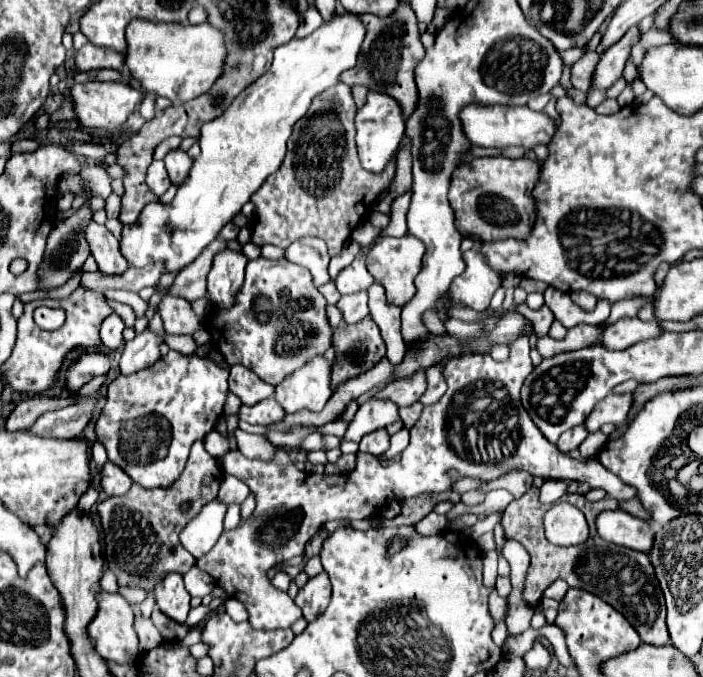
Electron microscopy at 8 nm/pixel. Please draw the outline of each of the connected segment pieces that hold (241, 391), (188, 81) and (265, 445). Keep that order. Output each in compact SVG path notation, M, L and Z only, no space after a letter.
M232 365L230 369L230 391L240 397L244 405L256 405L258 401L270 397L274 393L274 387L256 377L250 369L244 369L242 365Z
M132 19L126 31L128 49L124 55L124 69L130 71L142 87L158 97L174 103L186 103L200 93L206 93L216 77L220 77L224 61L224 43L220 31L208 23L154 23L148 19Z
M236 427L234 437L236 437L236 441L238 441L240 451L242 451L246 457L268 459L268 457L272 457L272 453L274 453L274 447L272 447L272 445L266 441L266 437L262 437L262 435L250 435L250 433L242 431L240 427Z

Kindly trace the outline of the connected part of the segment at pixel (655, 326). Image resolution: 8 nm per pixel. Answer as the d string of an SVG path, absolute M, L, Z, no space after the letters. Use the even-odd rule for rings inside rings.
M624 317L624 319L606 327L602 343L610 351L622 351L622 349L628 349L630 345L636 345L640 341L660 337L662 333L664 331L656 319L654 321L640 321L640 319Z

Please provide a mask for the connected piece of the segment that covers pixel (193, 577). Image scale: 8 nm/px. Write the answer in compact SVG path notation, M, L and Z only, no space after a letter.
M192 567L186 575L184 575L184 583L186 583L186 589L188 593L194 597L204 597L204 595L210 595L212 593L212 579L202 573L198 567Z

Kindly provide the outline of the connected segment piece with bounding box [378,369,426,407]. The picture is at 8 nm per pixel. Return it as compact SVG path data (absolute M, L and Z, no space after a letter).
M418 369L412 375L400 377L390 385L386 385L386 389L378 393L378 397L388 397L398 407L406 407L416 403L424 391L426 391L426 371Z

